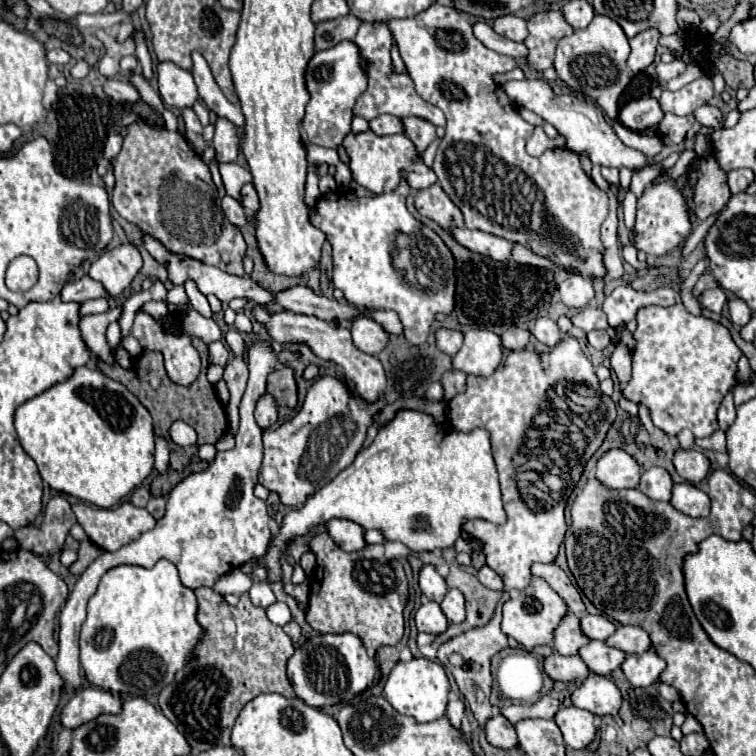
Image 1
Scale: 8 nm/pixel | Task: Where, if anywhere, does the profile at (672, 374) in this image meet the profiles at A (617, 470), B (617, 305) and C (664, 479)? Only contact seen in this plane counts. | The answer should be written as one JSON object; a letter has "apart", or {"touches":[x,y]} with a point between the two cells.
{"A":"apart","B":{"touches":[656,305]},"C":"apart"}

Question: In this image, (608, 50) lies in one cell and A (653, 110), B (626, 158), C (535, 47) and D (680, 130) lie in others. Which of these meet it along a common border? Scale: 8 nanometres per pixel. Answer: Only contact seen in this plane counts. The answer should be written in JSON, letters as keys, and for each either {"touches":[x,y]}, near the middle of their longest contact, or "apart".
{"A":{"touches":[626,126]},"B":{"touches":[626,144]},"C":{"touches":[557,45]},"D":{"touches":[661,139]}}

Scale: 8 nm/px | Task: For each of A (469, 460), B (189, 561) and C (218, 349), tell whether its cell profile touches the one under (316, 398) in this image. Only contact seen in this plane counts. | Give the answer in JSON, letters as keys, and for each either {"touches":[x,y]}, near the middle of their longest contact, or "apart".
{"A":{"touches":[328,482]},"B":{"touches":[262,456]},"C":"apart"}

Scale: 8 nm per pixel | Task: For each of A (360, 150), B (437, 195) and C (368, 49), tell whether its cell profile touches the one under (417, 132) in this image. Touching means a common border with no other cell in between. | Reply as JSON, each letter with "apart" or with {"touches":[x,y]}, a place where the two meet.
{"A":{"touches":[413,146]},"B":"apart","C":{"touches":[413,116]}}

